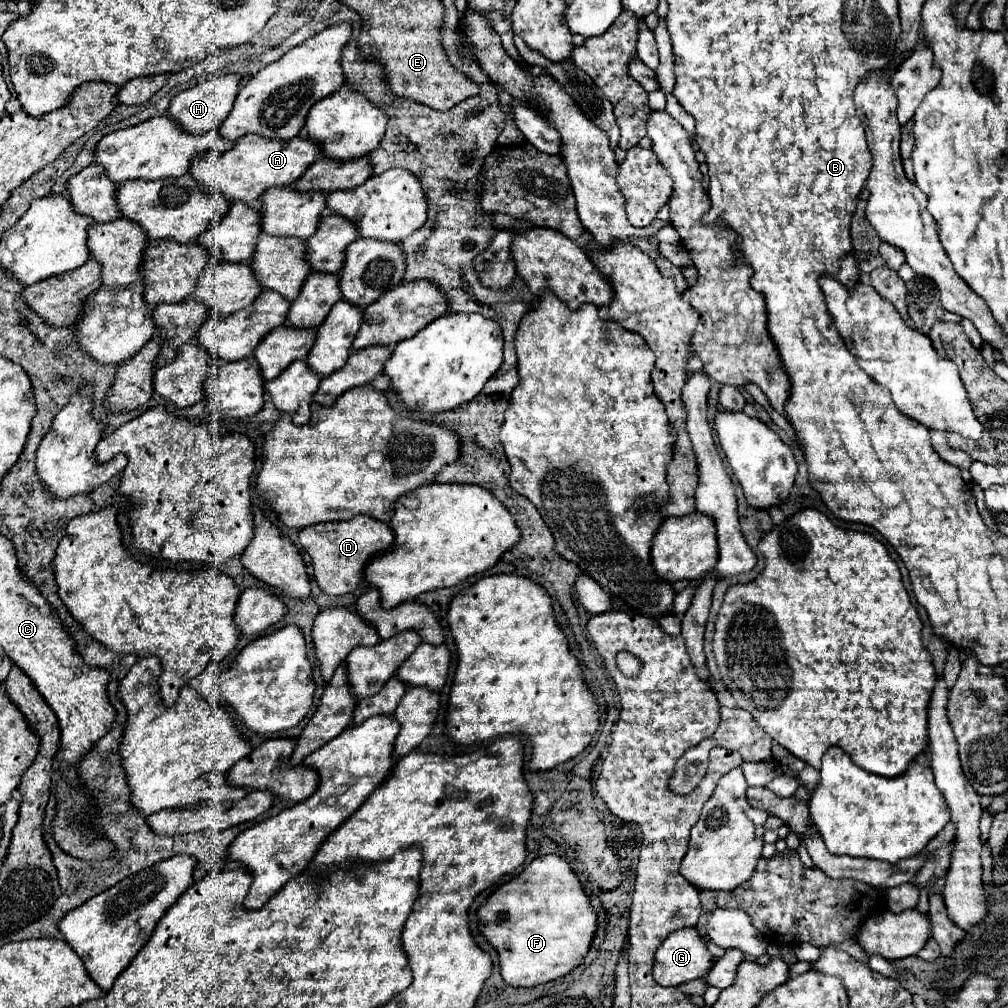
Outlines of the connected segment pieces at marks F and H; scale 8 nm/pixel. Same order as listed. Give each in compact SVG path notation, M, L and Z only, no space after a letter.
M546 854L492 892L478 910L478 922L482 936L500 956L504 982L530 988L562 978L584 962L598 928L598 914L568 862Z
M226 74L226 76L212 76L200 84L196 84L194 88L188 88L180 94L176 94L172 98L172 104L168 108L168 114L174 116L174 120L178 120L178 124L194 134L202 134L218 124L222 124L226 120L226 116L230 114L232 106L234 106L234 100L236 100L236 94L238 94L238 86L242 82L242 76L240 74Z

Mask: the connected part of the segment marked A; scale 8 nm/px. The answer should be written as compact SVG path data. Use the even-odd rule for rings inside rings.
M246 134L238 138L236 146L224 154L204 152L194 160L192 176L212 192L222 192L230 202L246 202L252 208L262 208L262 192L278 184L292 184L306 172L306 168L320 156L318 144L308 136L296 136L294 140L264 140L264 136Z

